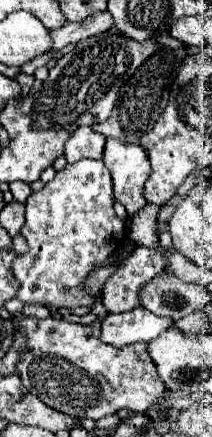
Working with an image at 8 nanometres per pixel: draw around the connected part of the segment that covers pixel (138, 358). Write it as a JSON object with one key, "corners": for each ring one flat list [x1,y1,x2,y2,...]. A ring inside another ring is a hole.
{"corners":[[24,318,18,320,18,324,28,332,28,344,20,358,18,374,22,384,52,410,92,420,116,414,120,408,146,412,166,390,144,344,128,344,122,348,108,346,100,340,98,322,82,326,60,318]]}

